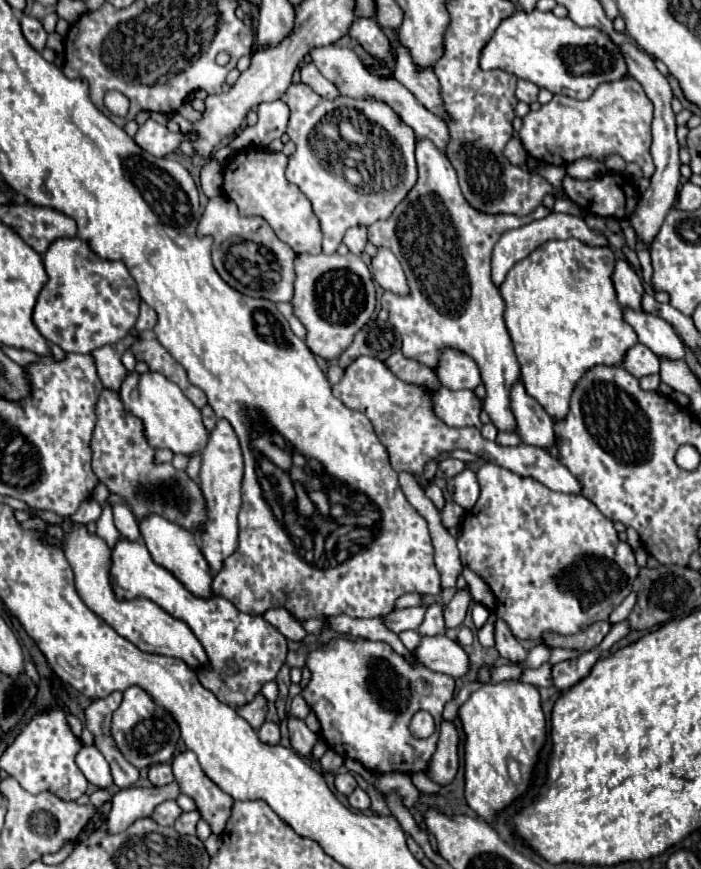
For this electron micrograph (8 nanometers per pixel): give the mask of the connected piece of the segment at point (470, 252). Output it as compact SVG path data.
M418 139L416 143L416 163L418 163L418 183L408 193L408 197L394 209L392 217L386 221L376 221L368 227L368 241L376 247L388 247L402 263L406 277L410 281L410 295L398 297L394 293L384 293L382 307L388 309L388 321L402 335L402 353L410 359L416 359L428 367L434 367L438 361L438 351L442 347L456 347L468 353L482 373L482 383L488 391L488 401L484 401L484 411L490 415L498 431L510 431L516 427L514 415L510 411L510 389L520 375L520 365L514 355L514 347L504 327L504 301L498 287L492 283L490 261L492 247L500 235L508 229L522 227L530 221L542 219L548 215L544 207L532 211L532 215L484 215L476 211L462 195L456 169L448 163L448 157L438 151L430 139Z

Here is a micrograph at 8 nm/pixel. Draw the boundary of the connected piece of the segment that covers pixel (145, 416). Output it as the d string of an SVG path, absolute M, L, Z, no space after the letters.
M126 371L120 387L120 397L126 409L142 419L144 435L152 447L192 455L196 451L202 451L202 447L206 445L208 431L202 425L200 409L196 409L194 403L180 391L180 387L168 381L164 375L154 371L146 371L142 375L138 375L136 371Z

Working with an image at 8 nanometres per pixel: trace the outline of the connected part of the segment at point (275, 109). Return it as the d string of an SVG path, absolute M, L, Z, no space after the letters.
M270 101L258 105L258 123L246 127L228 141L228 147L234 151L240 149L264 149L274 139L280 139L286 133L290 109L284 101Z

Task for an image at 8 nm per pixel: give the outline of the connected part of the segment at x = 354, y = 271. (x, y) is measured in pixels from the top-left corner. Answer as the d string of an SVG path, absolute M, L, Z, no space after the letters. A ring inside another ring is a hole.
M298 255L296 257L296 281L294 281L294 315L306 327L308 349L324 361L338 359L352 343L356 331L366 325L376 307L376 287L366 263L348 255Z

